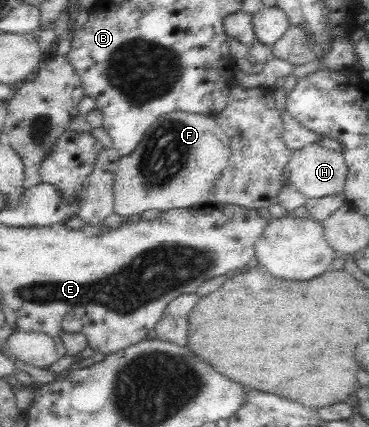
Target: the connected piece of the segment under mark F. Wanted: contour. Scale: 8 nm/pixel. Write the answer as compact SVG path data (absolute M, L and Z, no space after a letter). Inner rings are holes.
M187 112L157 117L137 147L119 160L113 183L114 213L129 217L147 209L164 212L203 204L230 155L229 137L214 117Z

